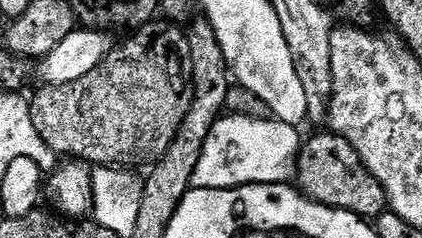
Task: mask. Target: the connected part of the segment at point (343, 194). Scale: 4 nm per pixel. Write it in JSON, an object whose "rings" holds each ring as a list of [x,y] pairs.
{"rings":[[[333,131],[305,142],[296,166],[296,181],[313,200],[334,209],[343,209],[363,219],[377,219],[387,212],[384,187],[366,169],[361,155],[348,139]]]}

